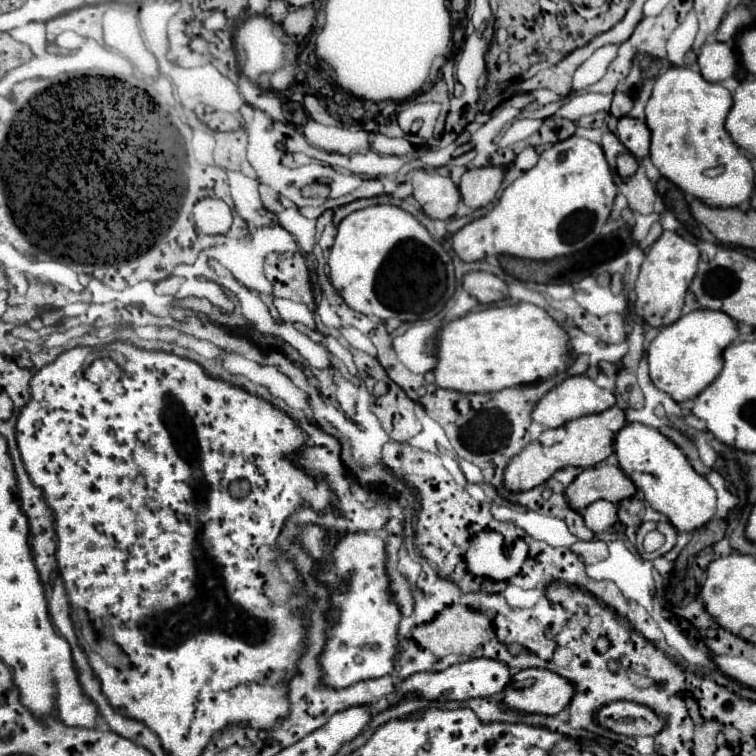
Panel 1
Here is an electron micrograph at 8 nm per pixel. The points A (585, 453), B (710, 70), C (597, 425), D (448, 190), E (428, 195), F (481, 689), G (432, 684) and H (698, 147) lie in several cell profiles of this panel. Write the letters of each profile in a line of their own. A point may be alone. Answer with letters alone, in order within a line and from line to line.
A C
B
D E
F G
H

